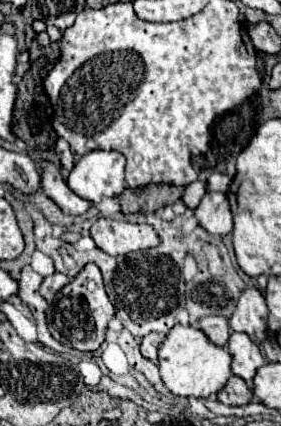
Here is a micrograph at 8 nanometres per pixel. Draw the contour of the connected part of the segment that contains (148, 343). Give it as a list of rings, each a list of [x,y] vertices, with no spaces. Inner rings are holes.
[[[157,332],[147,334],[147,336],[143,338],[143,342],[141,342],[141,354],[143,354],[145,358],[149,358],[151,362],[157,362],[157,352],[159,352],[163,340],[165,340],[163,334],[157,334]]]

